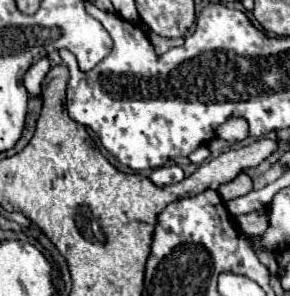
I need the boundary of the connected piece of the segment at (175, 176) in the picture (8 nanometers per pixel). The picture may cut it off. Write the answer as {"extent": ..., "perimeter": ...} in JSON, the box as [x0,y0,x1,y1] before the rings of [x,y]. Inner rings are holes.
{"extent":[149,165,183,187],"perimeter":[[[165,165],[165,167],[159,167],[155,169],[149,179],[157,185],[157,187],[163,187],[163,185],[171,185],[171,183],[179,183],[183,181],[183,169],[177,167],[177,165]]]}

